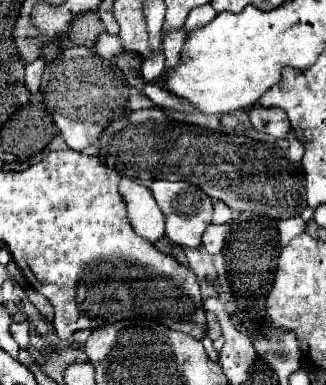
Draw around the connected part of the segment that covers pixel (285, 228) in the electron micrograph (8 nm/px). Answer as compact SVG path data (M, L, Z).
M294 217L294 219L286 219L278 225L279 243L281 247L286 246L296 235L304 233L304 219L302 217Z

